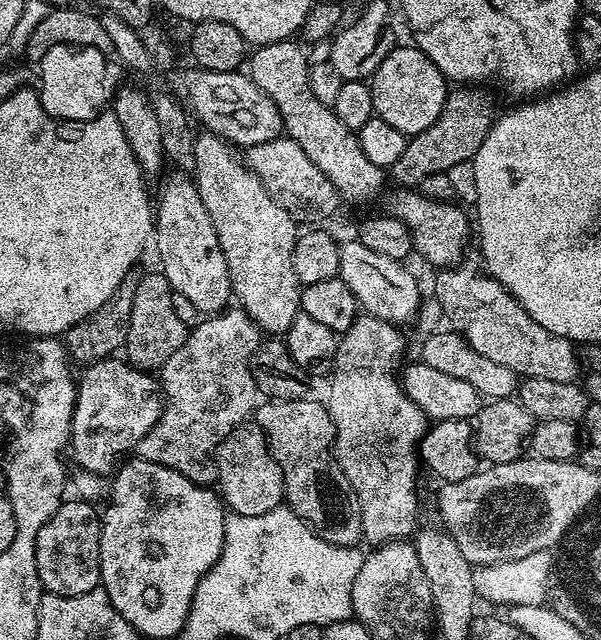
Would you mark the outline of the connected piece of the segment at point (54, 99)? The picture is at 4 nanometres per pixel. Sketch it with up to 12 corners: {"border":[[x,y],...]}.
{"border":[[52,46],[38,63],[42,107],[64,122],[103,113],[107,55]]}

